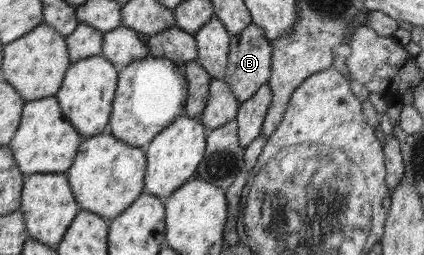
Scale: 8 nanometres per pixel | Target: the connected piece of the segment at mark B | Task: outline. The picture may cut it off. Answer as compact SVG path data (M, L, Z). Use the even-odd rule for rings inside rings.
M254 22L243 32L230 35L228 68L222 79L230 86L231 92L239 102L249 100L262 84L268 82L271 74L272 50L272 43L264 37L262 28Z

